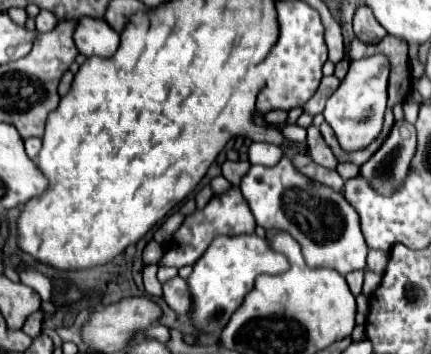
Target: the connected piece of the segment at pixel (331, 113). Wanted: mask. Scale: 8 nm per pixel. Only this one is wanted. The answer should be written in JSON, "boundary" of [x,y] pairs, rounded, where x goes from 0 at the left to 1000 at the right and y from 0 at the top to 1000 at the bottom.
{"boundary":[[[889,155],[814,172],[805,218],[791,229],[787,251],[763,274],[749,331],[773,359],[787,410],[800,427],[842,421],[879,381],[898,297],[898,212],[903,212],[903,172]]]}

